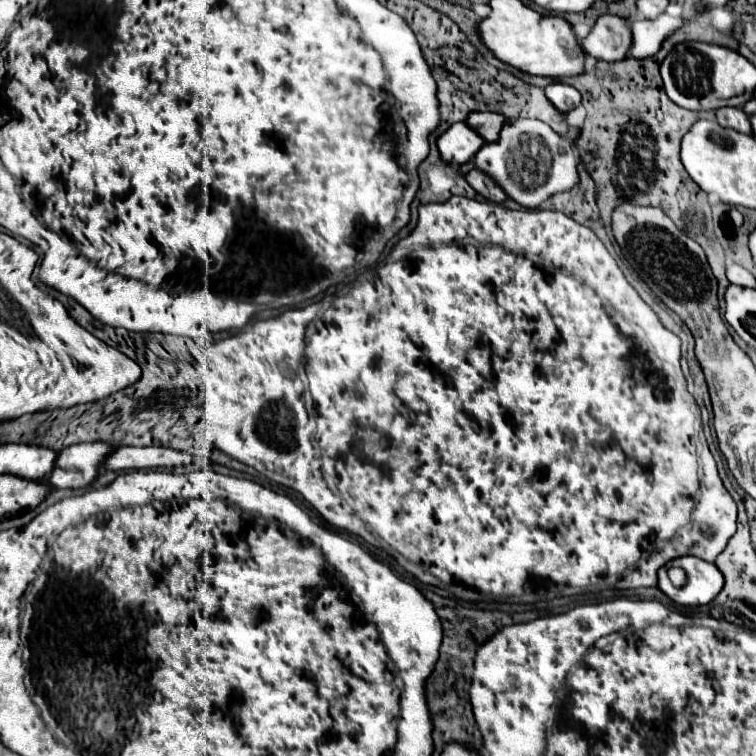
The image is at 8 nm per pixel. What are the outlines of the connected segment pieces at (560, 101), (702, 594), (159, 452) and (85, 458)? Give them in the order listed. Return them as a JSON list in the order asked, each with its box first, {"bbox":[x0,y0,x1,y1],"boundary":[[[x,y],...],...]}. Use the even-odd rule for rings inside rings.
[{"bbox":[545,81,581,113],"boundary":[[[559,81],[547,85],[545,95],[553,103],[553,107],[557,107],[557,111],[561,111],[561,113],[567,113],[567,111],[571,111],[573,107],[577,107],[581,103],[579,91],[575,87],[559,83]]]},{"bbox":[659,557,723,605],"boundary":[[[679,557],[659,569],[659,589],[679,605],[707,605],[723,589],[723,573],[713,565],[697,557]],[[669,567],[683,567],[687,571],[687,585],[683,589],[673,587],[667,577]]]},{"bbox":[105,447,209,469],"boundary":[[[117,447],[105,461],[105,469],[157,469],[183,467],[191,463],[209,463],[205,457],[195,457],[169,447]]]},{"bbox":[45,443,113,487],"boundary":[[[81,443],[67,447],[59,453],[55,469],[51,471],[51,477],[45,481],[55,487],[89,487],[101,473],[101,459],[109,455],[113,447],[109,443]]]}]

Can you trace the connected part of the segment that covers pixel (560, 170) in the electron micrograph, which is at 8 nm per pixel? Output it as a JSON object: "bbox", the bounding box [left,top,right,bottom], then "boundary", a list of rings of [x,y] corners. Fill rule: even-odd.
{"bbox":[473,119,579,209],"boundary":[[[517,119],[507,123],[501,131],[501,139],[497,143],[487,143],[481,147],[473,161],[475,167],[491,175],[511,199],[529,209],[539,207],[541,201],[549,199],[555,193],[573,189],[579,181],[579,157],[575,155],[573,145],[563,141],[563,137],[557,135],[551,127],[535,119]],[[531,143],[535,145],[533,151],[529,151]]]}

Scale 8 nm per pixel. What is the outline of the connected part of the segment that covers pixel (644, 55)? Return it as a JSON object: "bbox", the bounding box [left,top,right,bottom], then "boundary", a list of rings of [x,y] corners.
{"bbox":[627,13,685,59],"boundary":[[[661,13],[657,19],[633,19],[629,21],[629,29],[633,35],[631,49],[627,57],[631,59],[649,59],[655,57],[661,49],[663,41],[669,39],[677,29],[685,25],[683,19],[673,19],[667,13]]]}

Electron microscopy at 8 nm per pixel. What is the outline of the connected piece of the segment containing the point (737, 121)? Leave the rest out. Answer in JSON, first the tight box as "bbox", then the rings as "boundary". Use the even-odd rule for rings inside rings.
{"bbox":[717,107,751,135],"boundary":[[[737,107],[717,109],[717,123],[721,127],[727,127],[727,129],[733,129],[733,131],[751,135],[751,123],[749,123],[749,117],[745,115],[743,109],[737,109]]]}

